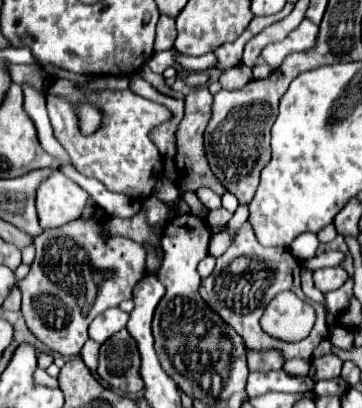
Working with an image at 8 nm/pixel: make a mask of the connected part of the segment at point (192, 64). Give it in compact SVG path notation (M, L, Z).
M209 52L198 57L183 55L179 53L179 55L177 55L177 61L179 61L183 67L189 69L189 71L209 70L215 67L217 64L217 58L213 52Z

